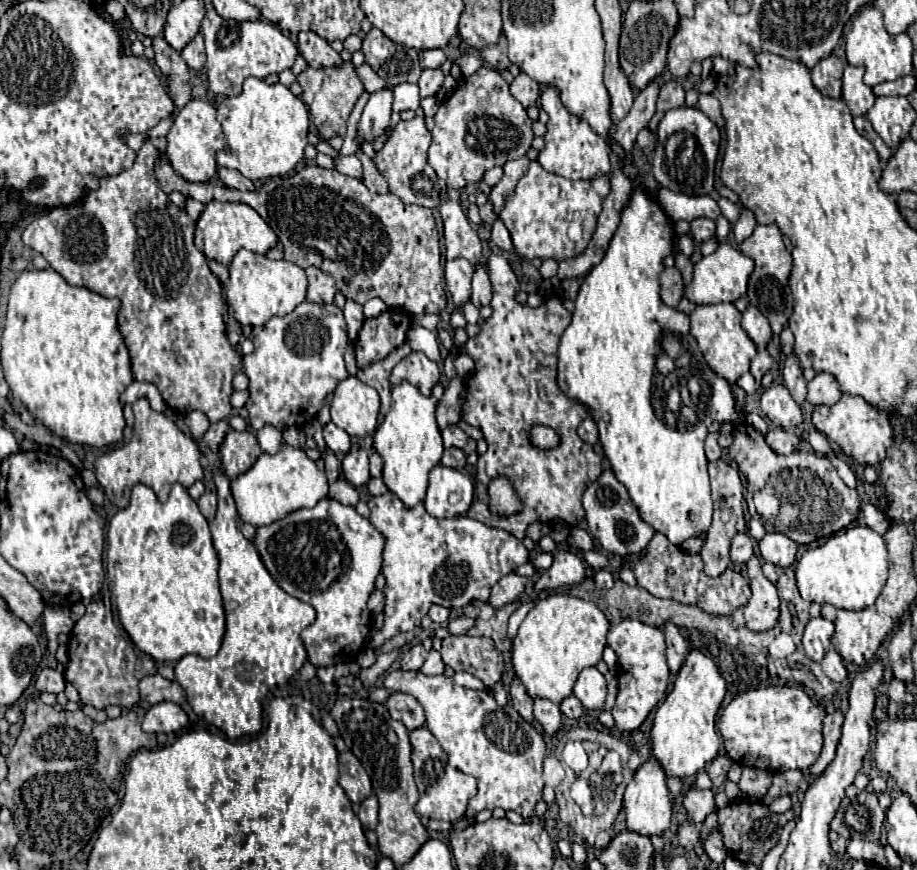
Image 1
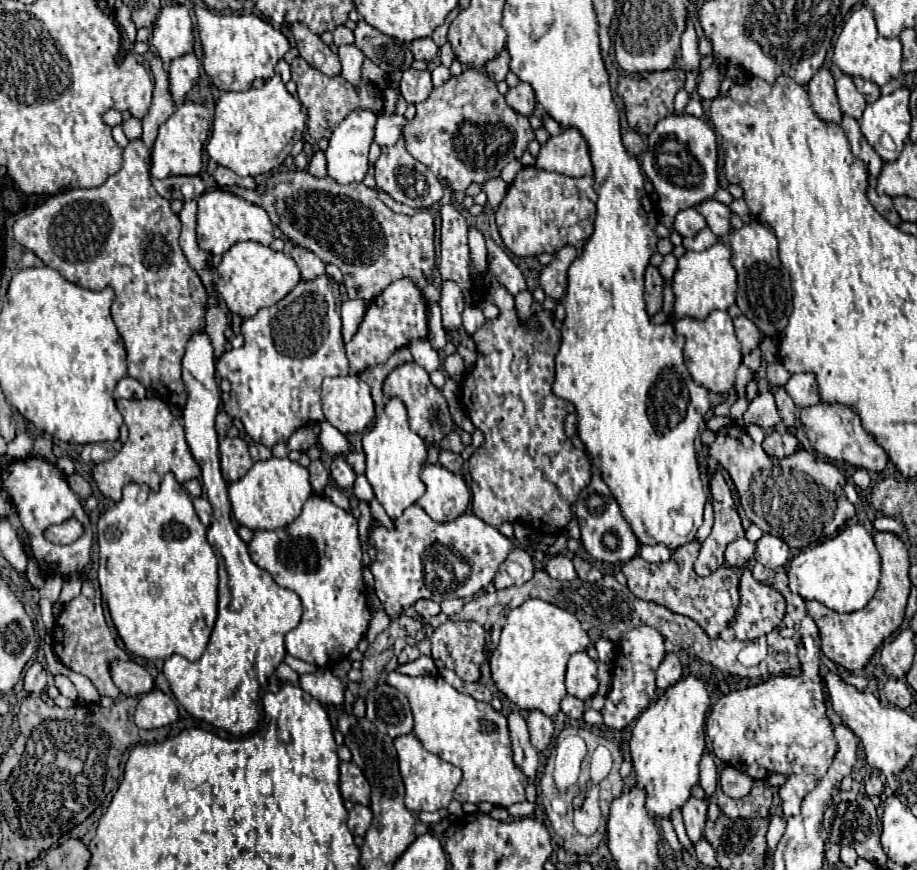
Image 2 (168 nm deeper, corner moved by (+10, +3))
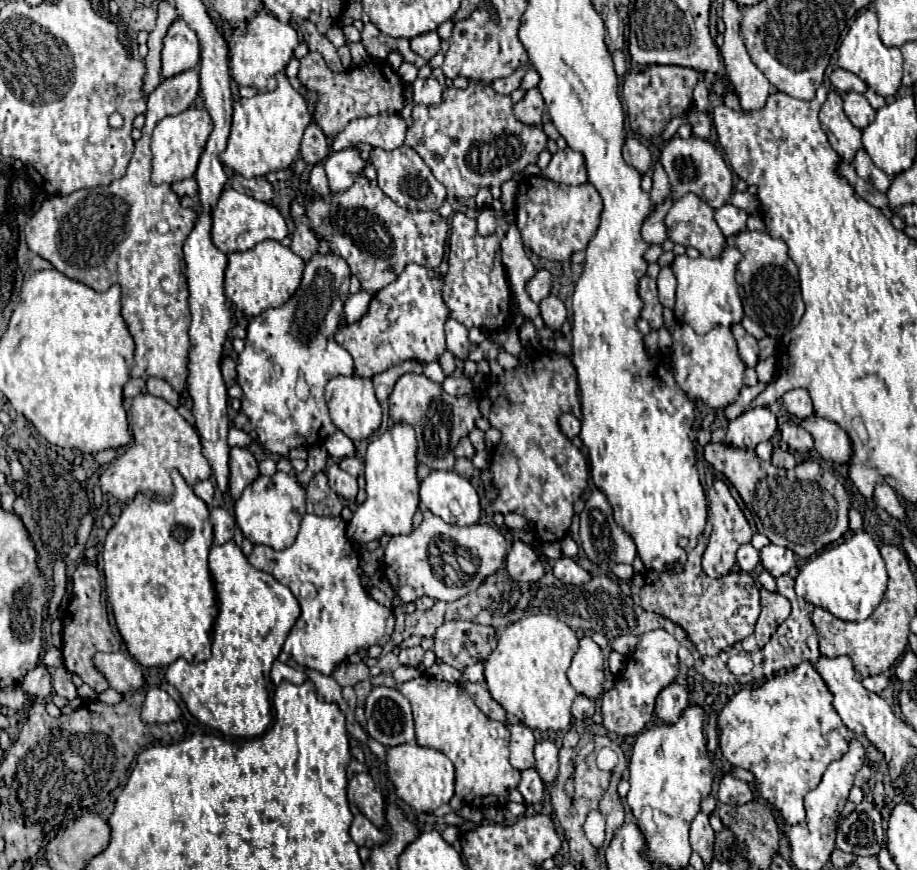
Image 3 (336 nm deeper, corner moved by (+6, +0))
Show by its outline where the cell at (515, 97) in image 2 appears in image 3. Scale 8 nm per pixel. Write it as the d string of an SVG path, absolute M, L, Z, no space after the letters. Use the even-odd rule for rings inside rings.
M532 88L524 94L524 98L520 102L514 104L514 114L520 122L524 124L532 124L538 126L542 122L542 114L544 114L544 100L542 94L538 92L538 88Z

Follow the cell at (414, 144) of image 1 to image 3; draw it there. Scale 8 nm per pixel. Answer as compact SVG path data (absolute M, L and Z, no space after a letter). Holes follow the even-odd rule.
M400 146L392 152L374 148L372 164L376 166L376 172L378 172L378 188L390 200L394 200L398 206L402 206L410 212L438 210L442 206L442 202L446 200L446 188L434 178L432 170L424 164L424 160L410 146Z

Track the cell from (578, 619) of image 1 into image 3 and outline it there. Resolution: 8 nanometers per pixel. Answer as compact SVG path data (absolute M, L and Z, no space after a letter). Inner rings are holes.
M534 614L534 616L524 616L518 622L514 622L512 626L506 626L506 630L500 634L498 638L498 646L496 650L488 656L486 660L486 684L488 690L492 694L492 698L496 698L496 702L500 702L500 706L516 716L522 724L526 724L532 730L566 730L570 726L572 714L570 714L570 706L576 698L576 692L572 690L568 678L566 678L566 670L570 666L572 656L578 650L578 636L576 632L562 622L556 616L548 616L548 614Z

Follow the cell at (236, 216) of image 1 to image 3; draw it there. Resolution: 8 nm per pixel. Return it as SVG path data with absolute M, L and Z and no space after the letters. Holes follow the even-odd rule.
M226 188L222 192L222 196L218 198L218 204L212 210L212 242L224 254L250 250L252 246L256 246L262 240L280 242L288 234L288 228L284 228L284 226L286 226L286 222L274 206L260 202L234 188Z

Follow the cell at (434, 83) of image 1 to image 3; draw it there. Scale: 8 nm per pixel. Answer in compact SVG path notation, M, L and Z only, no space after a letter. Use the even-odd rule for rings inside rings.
M430 76L430 78L416 78L412 82L412 92L414 92L414 102L424 104L424 106L434 106L442 102L442 84Z

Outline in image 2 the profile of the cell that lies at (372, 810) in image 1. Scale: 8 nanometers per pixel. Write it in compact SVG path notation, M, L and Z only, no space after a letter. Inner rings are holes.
M354 805L354 809L349 811L347 827L354 836L365 836L366 829L372 823L372 811L370 807L364 805Z

